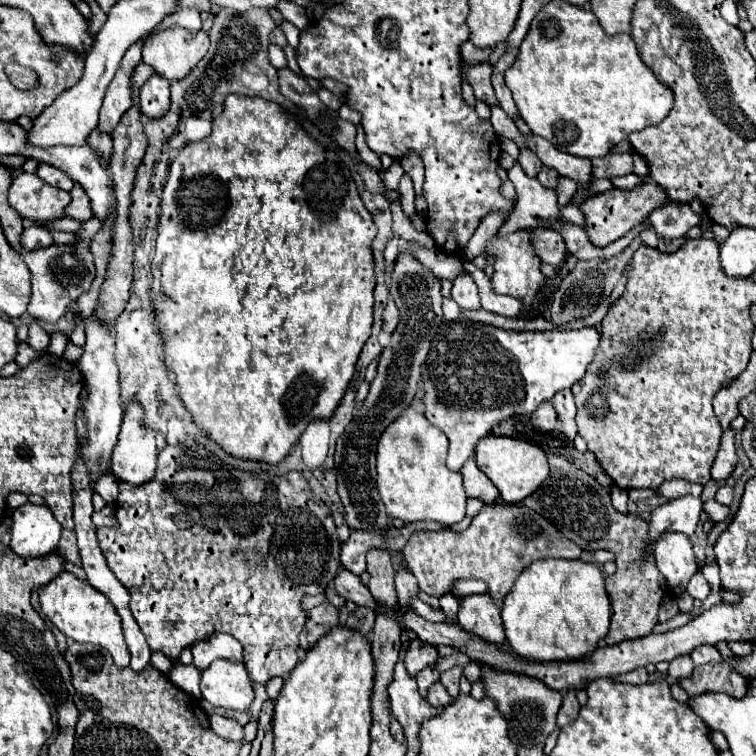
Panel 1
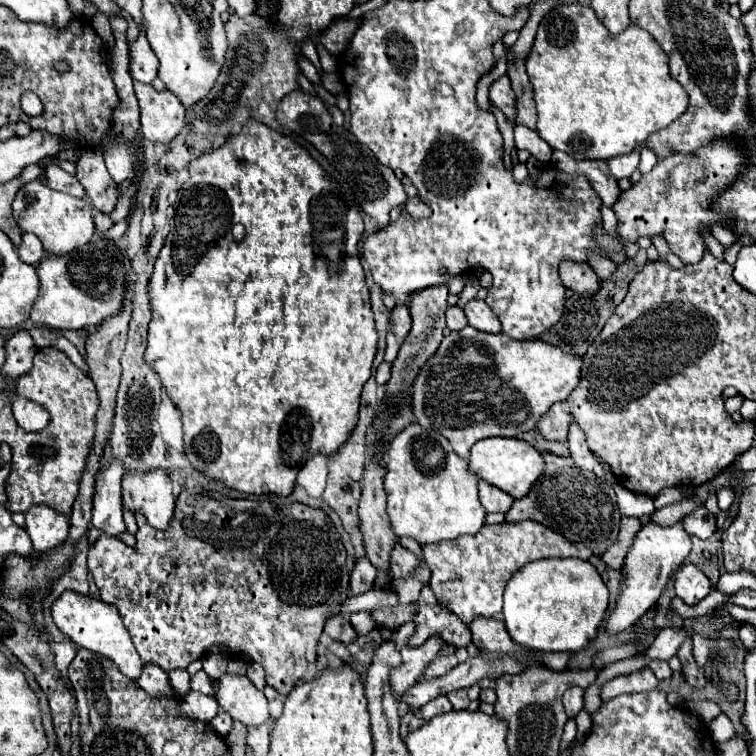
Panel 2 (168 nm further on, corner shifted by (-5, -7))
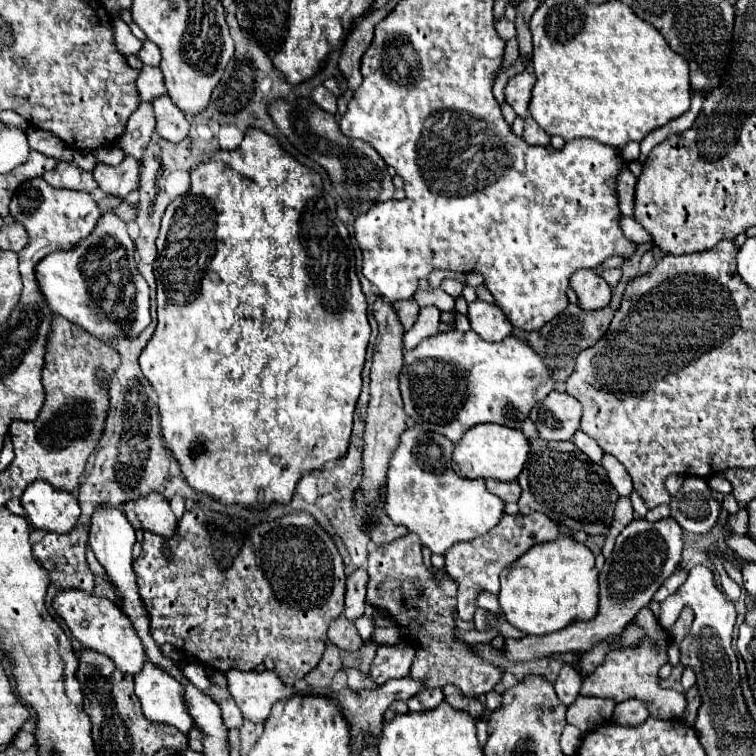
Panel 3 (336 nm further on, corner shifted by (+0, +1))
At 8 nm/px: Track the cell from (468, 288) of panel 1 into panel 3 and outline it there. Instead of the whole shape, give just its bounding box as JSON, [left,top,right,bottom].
[467,300,511,342]

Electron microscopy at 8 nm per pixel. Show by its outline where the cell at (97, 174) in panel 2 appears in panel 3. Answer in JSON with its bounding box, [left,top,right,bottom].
[91,158,139,198]

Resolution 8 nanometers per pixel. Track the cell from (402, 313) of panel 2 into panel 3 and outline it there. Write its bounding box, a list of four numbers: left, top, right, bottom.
[393,300,419,330]

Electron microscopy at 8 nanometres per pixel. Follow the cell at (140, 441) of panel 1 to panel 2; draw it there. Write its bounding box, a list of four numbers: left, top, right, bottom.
[122,470,174,530]

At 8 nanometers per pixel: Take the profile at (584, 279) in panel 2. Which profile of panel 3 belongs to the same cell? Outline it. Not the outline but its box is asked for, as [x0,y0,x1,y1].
[571,270,611,310]

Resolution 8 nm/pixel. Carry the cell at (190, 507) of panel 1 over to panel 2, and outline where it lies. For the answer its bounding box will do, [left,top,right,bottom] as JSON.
[88,490,348,694]

